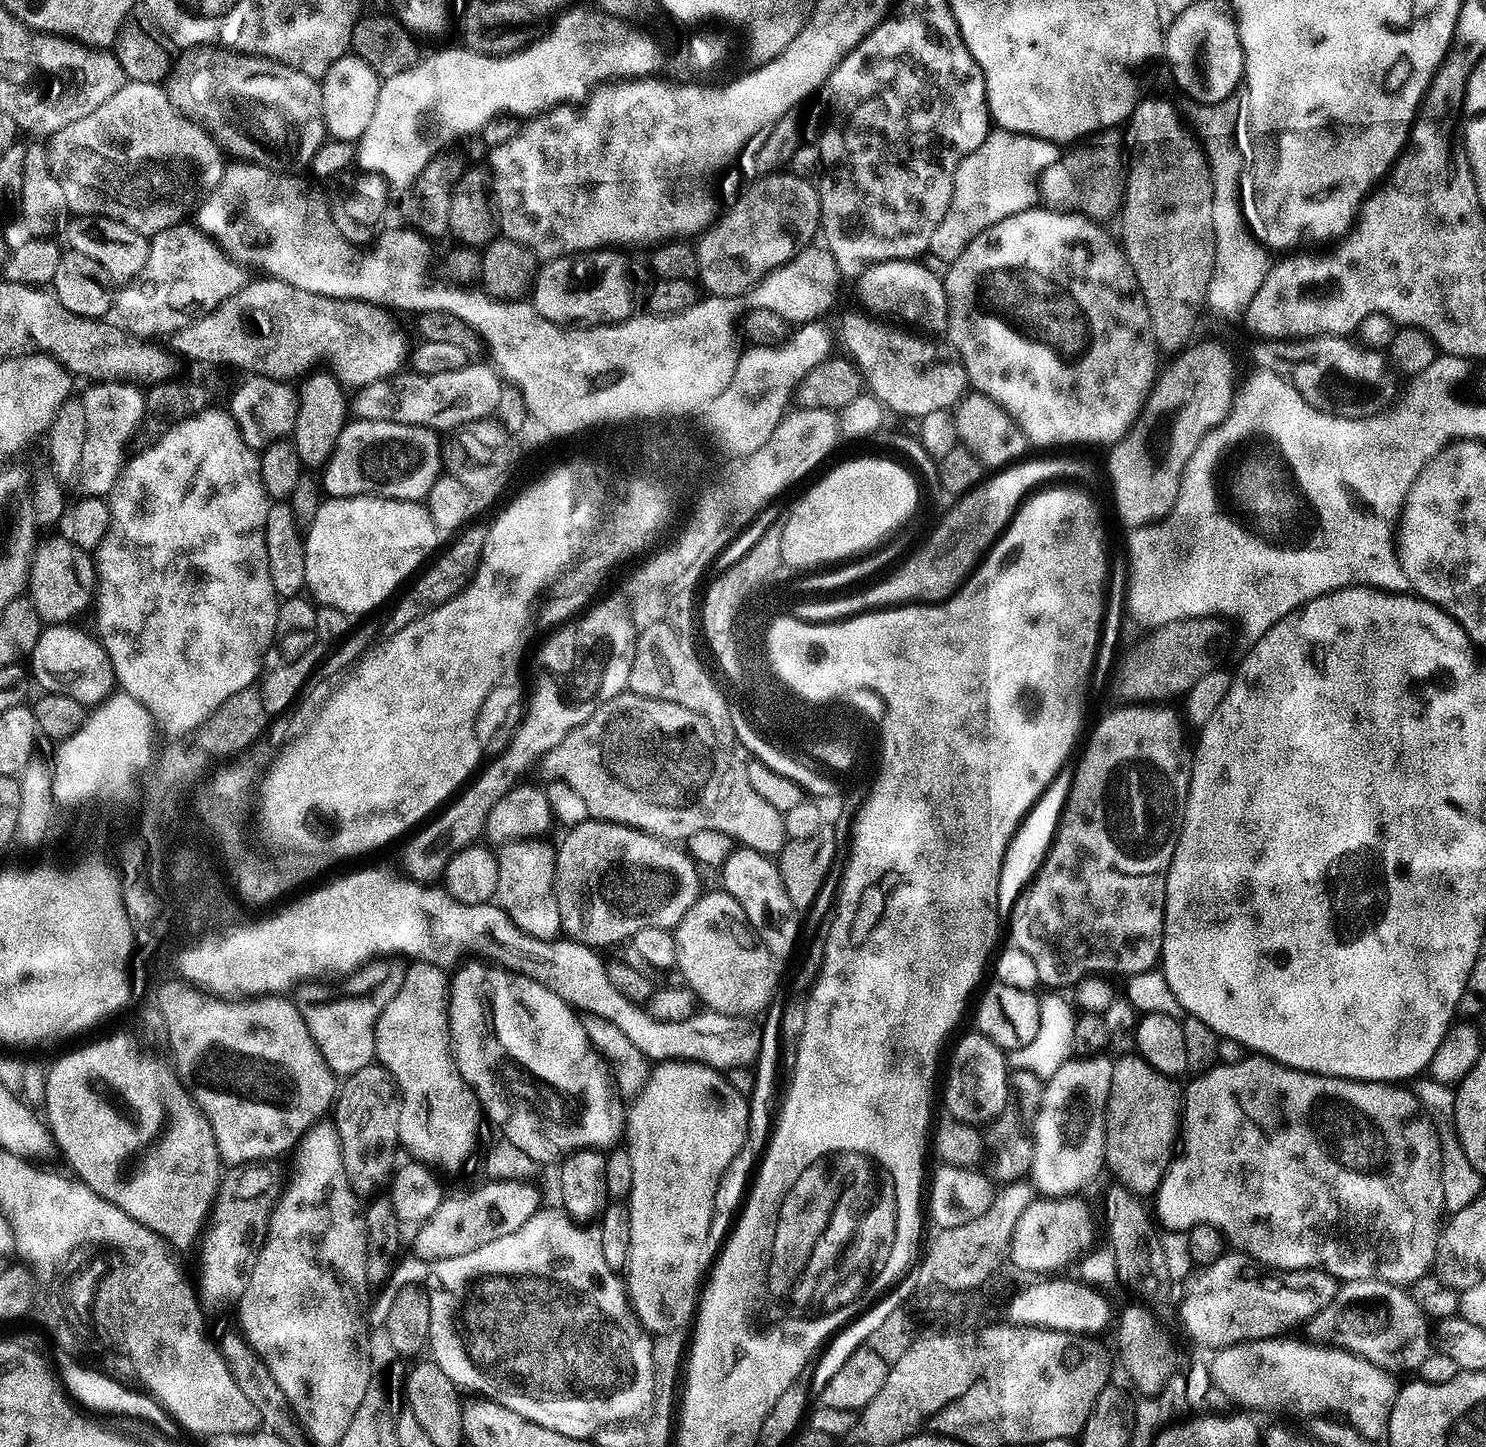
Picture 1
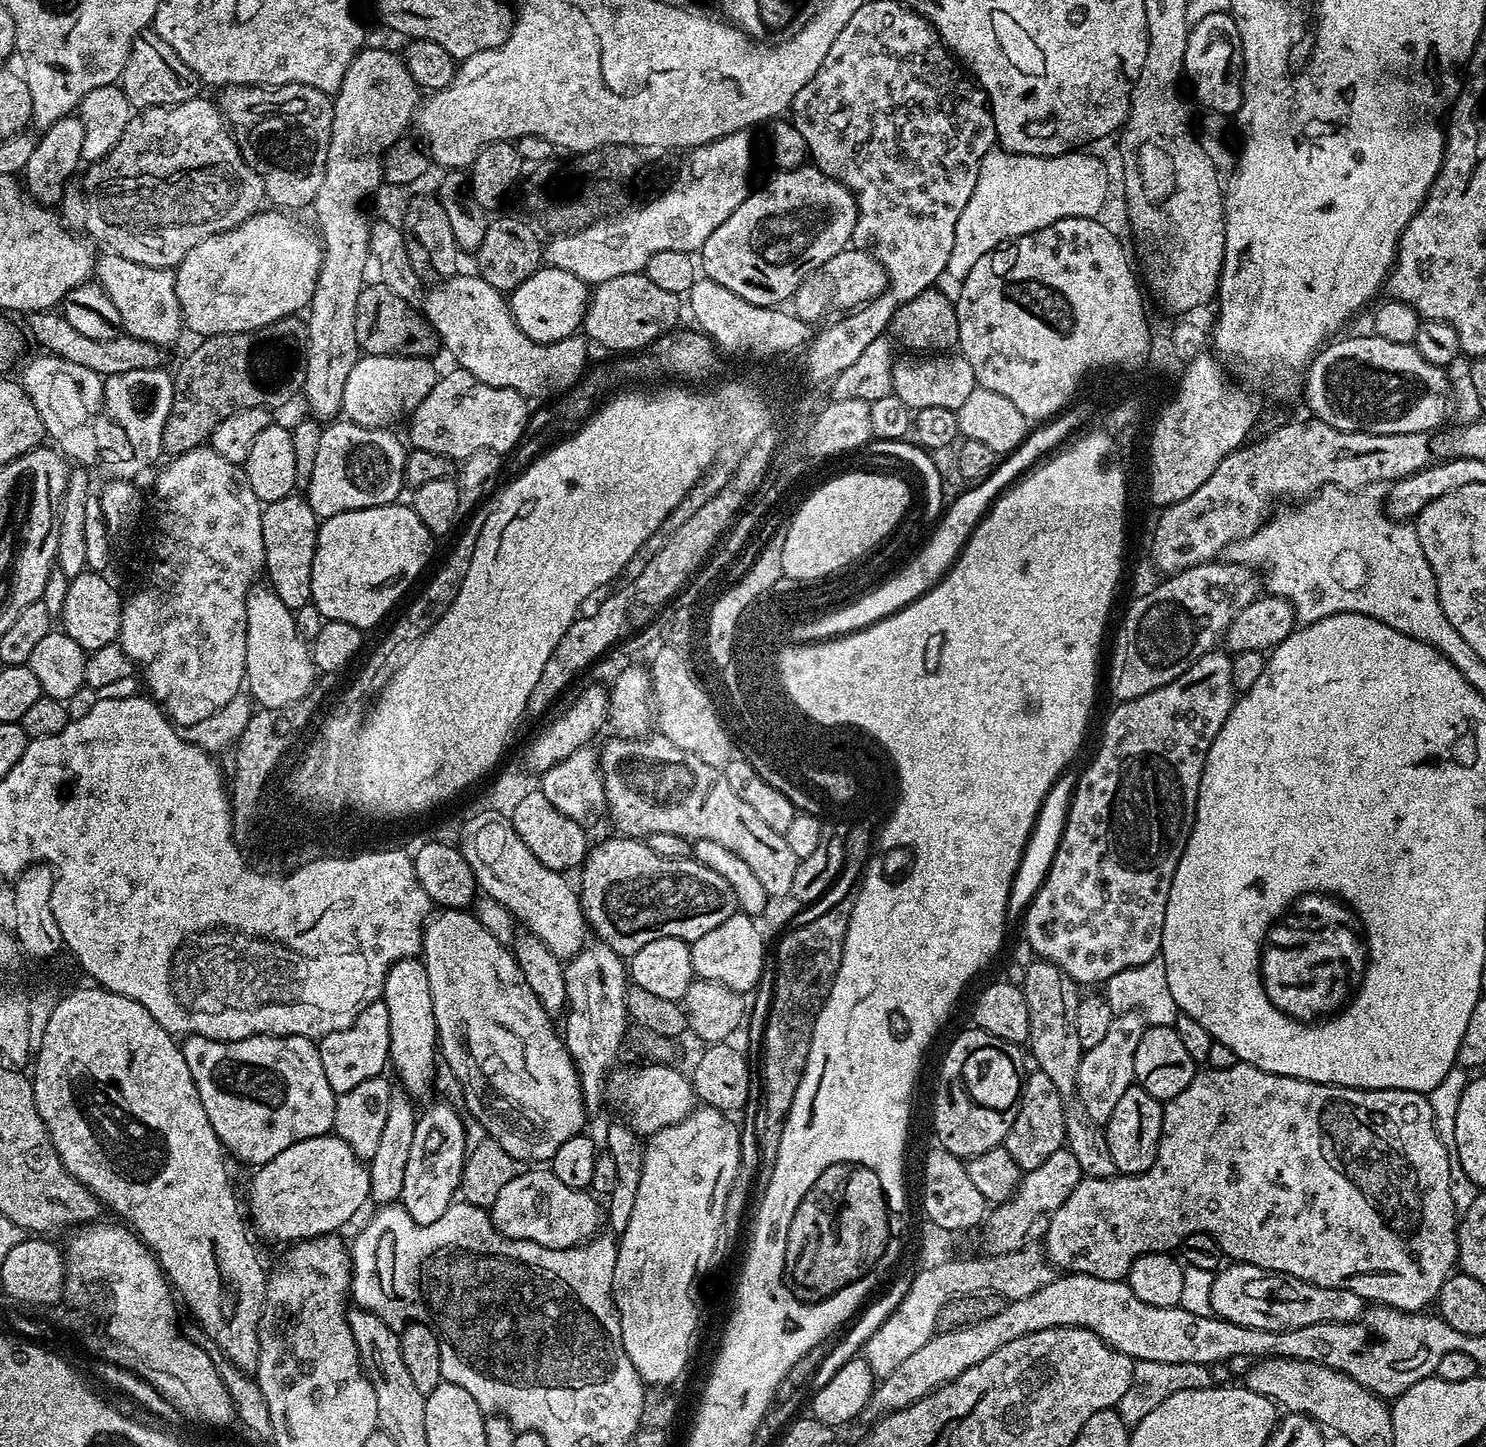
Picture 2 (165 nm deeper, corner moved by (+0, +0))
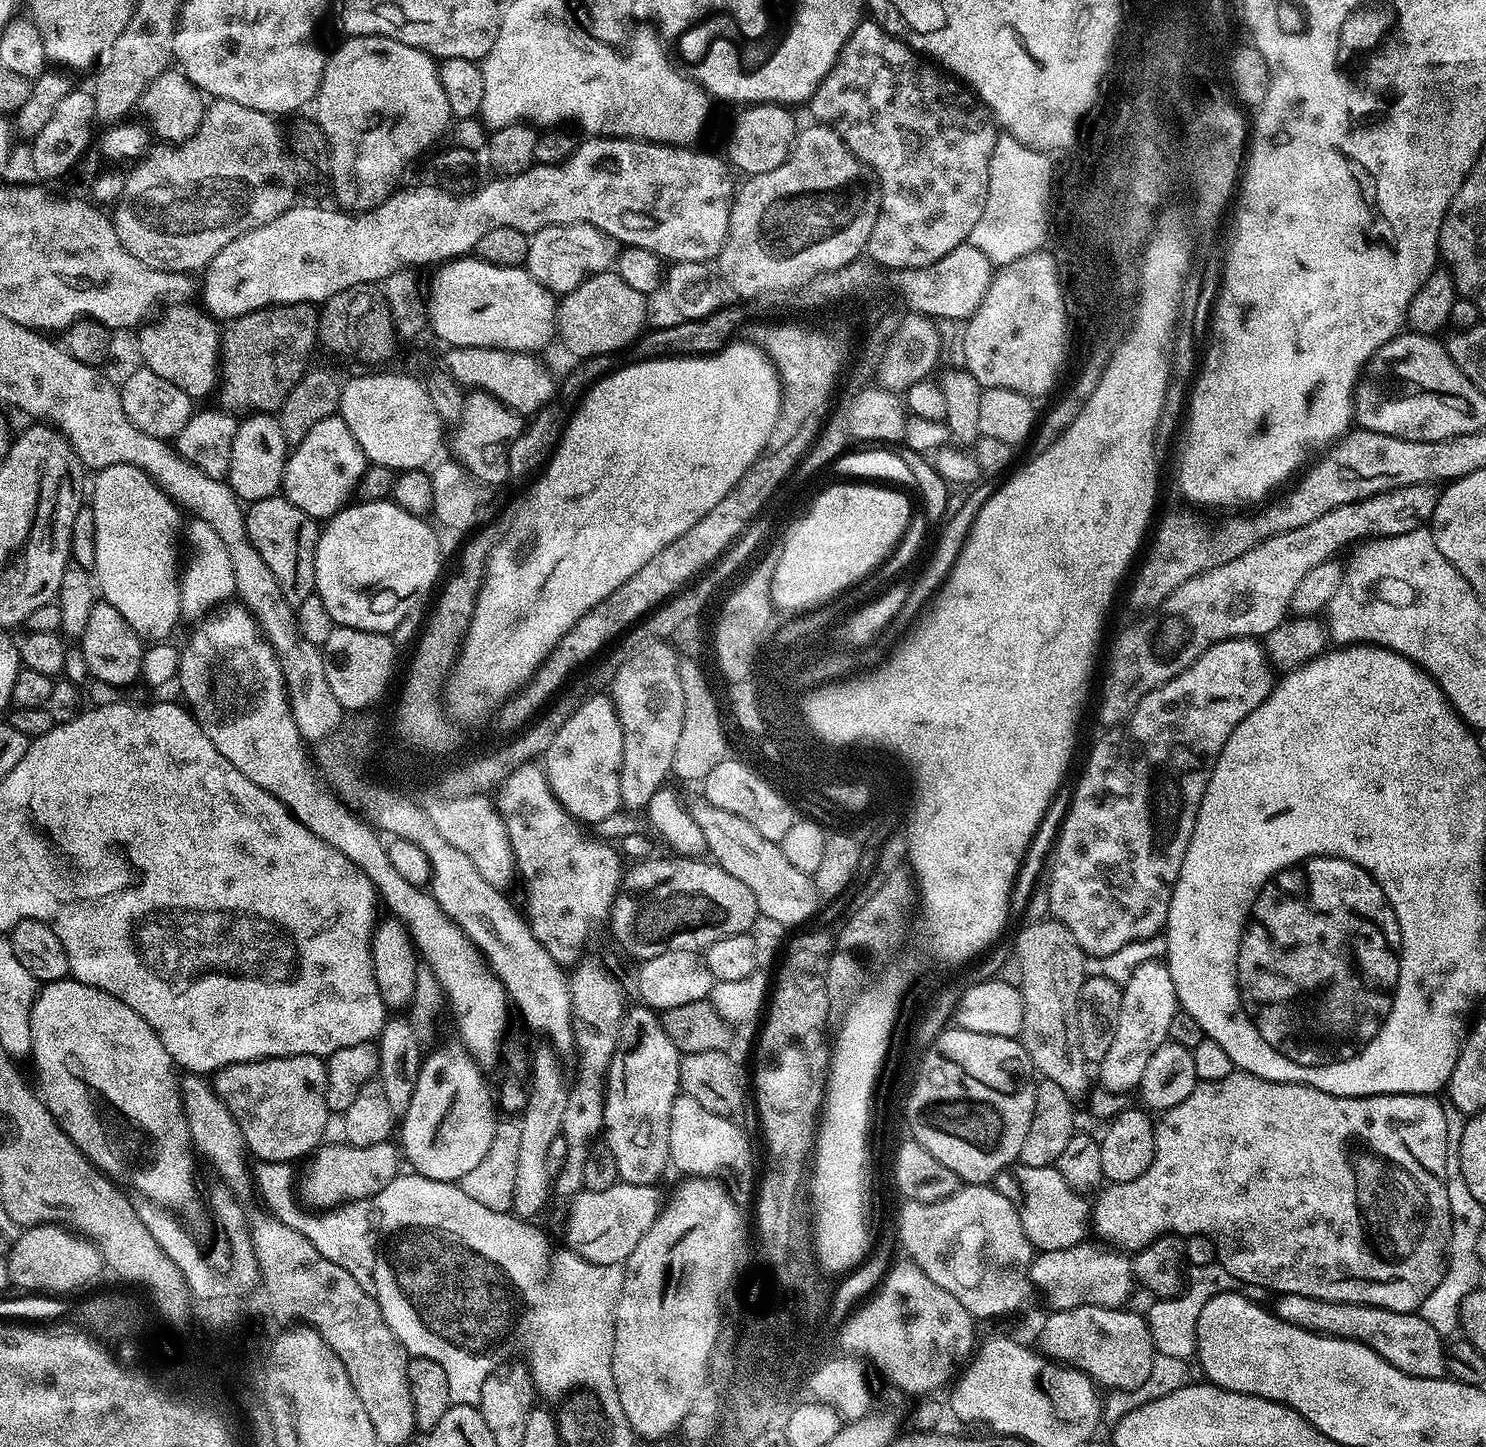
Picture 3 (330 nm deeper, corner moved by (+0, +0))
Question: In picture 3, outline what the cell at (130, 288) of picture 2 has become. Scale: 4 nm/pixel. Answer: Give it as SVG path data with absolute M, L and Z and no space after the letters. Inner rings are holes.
M188 302L173 304L176 305L166 309L160 320L154 321L153 324L145 323L139 329L143 367L158 374L159 378L172 382L178 390L184 391L191 398L204 396L211 388L213 391L218 382L221 329L207 311L199 307L191 308Z

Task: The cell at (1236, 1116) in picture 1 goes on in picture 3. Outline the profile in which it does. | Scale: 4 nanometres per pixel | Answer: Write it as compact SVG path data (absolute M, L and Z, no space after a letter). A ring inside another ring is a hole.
M1234 1070L1230 1074L1226 1074L1226 1078L1218 1078L1218 1082L1206 1082L1201 1080L1194 1086L1194 1090L1190 1090L1190 1095L1187 1098L1182 1098L1182 1102L1178 1102L1178 1106L1173 1108L1163 1109L1161 1120L1155 1121L1156 1125L1156 1153L1152 1159L1152 1165L1146 1170L1146 1174L1142 1174L1138 1178L1134 1178L1134 1182L1122 1182L1121 1184L1109 1183L1095 1197L1094 1207L1090 1212L1090 1224L1104 1240L1112 1240L1111 1247L1116 1250L1128 1250L1124 1248L1132 1248L1131 1250L1139 1250L1145 1248L1150 1242L1154 1242L1159 1236L1193 1236L1194 1234L1202 1234L1203 1236L1211 1236L1218 1241L1218 1260L1219 1263L1228 1268L1230 1274L1241 1285L1249 1286L1257 1284L1267 1290L1273 1290L1278 1294L1290 1292L1292 1294L1306 1294L1313 1296L1319 1300L1337 1300L1343 1304L1373 1304L1379 1308L1386 1310L1394 1310L1395 1312L1416 1312L1422 1302L1426 1302L1426 1298L1430 1298L1430 1290L1434 1290L1434 1286L1438 1286L1438 1282L1442 1282L1442 1274L1446 1267L1446 1257L1448 1256L1448 1240L1452 1236L1452 1219L1450 1218L1450 1198L1446 1194L1446 1114L1444 1113L1445 1105L1439 1104L1436 1101L1437 1097L1432 1094L1385 1094L1382 1096L1335 1096L1329 1092L1318 1090L1314 1086L1306 1086L1305 1084L1287 1084L1286 1082L1278 1082L1277 1080L1267 1080L1266 1078L1258 1078L1249 1072Z

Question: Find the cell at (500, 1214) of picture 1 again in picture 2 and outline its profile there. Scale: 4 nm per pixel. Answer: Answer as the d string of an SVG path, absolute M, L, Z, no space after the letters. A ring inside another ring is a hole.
M550 1170L544 1172L521 1171L506 1186L502 1186L498 1198L494 1198L490 1215L496 1230L509 1240L529 1240L543 1248L575 1248L581 1242L587 1242L597 1235L600 1220L602 1224L602 1208L596 1205L597 1197L588 1190L577 1190L566 1186L562 1178L558 1178Z

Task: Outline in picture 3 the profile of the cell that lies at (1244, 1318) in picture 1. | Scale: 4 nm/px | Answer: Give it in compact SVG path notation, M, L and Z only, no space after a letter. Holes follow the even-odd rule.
M1290 1292L1277 1295L1275 1299L1277 1299L1274 1305L1276 1316L1294 1326L1304 1328L1307 1332L1319 1332L1321 1336L1337 1336L1343 1340L1356 1340L1360 1344L1370 1346L1370 1350L1377 1352L1390 1366L1411 1376L1438 1380L1445 1375L1445 1341L1438 1334L1438 1330L1434 1330L1434 1326L1430 1326L1430 1322L1426 1322L1416 1312L1395 1312L1373 1304L1343 1304L1337 1300L1319 1300L1306 1294Z

